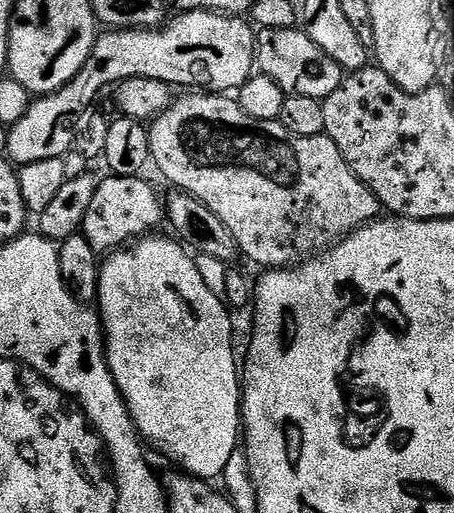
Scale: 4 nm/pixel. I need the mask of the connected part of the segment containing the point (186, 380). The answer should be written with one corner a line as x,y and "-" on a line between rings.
148,234
132,243
126,250
116,250
106,257
102,261
99,269
99,294
97,297
97,315
103,325
103,338
105,341
105,347
107,349
107,365
109,370
113,374
113,382
117,382
117,390
123,396
123,401
127,403
127,409
131,415
132,422
135,423
135,428
139,431
140,437
148,445
151,444
160,452
163,456
168,456
175,464
180,464
182,471
189,476
195,476
198,480
206,480
208,482
215,482
220,479
225,470
225,465
228,464
229,458
240,447
241,444
241,364
237,359
235,361
235,340
231,337
231,316
228,305
225,303
224,297
213,294
213,290
209,290
209,286
205,286
205,278
201,278
201,270
197,270
195,265
195,256
178,239
170,238
166,240
165,237
159,236
160,234

